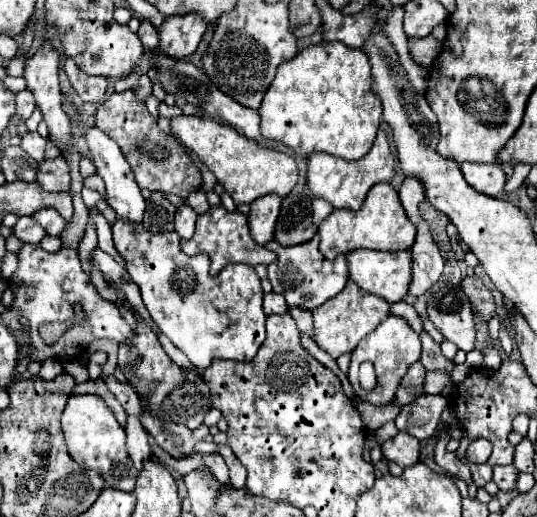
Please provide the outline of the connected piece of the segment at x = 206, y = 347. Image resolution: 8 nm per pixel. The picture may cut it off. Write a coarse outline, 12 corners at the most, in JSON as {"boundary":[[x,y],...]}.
{"boundary":[[174,231],[114,245],[154,323],[200,371],[266,337],[254,267],[210,277]]}

